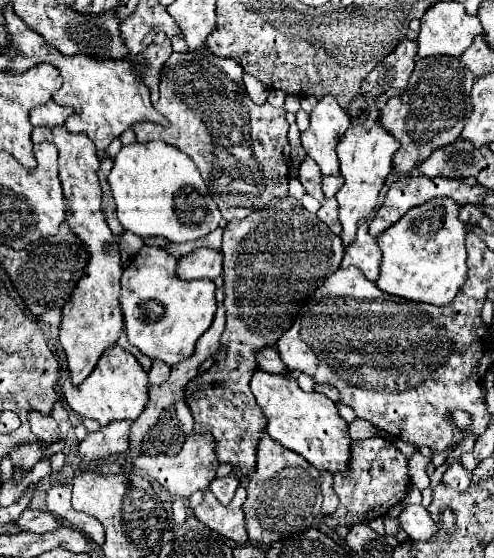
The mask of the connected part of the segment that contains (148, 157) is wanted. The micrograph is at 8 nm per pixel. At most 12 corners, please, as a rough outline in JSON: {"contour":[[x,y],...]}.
{"contour":[[165,142],[115,156],[121,226],[189,242],[219,226],[195,162]]}

